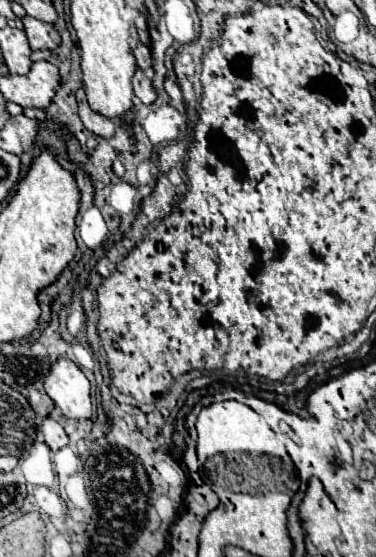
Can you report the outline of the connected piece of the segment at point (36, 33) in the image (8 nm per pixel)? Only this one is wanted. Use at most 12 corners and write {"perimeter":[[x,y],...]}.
{"perimeter":[[21,18],[31,50],[55,50],[61,36],[53,24]]}

